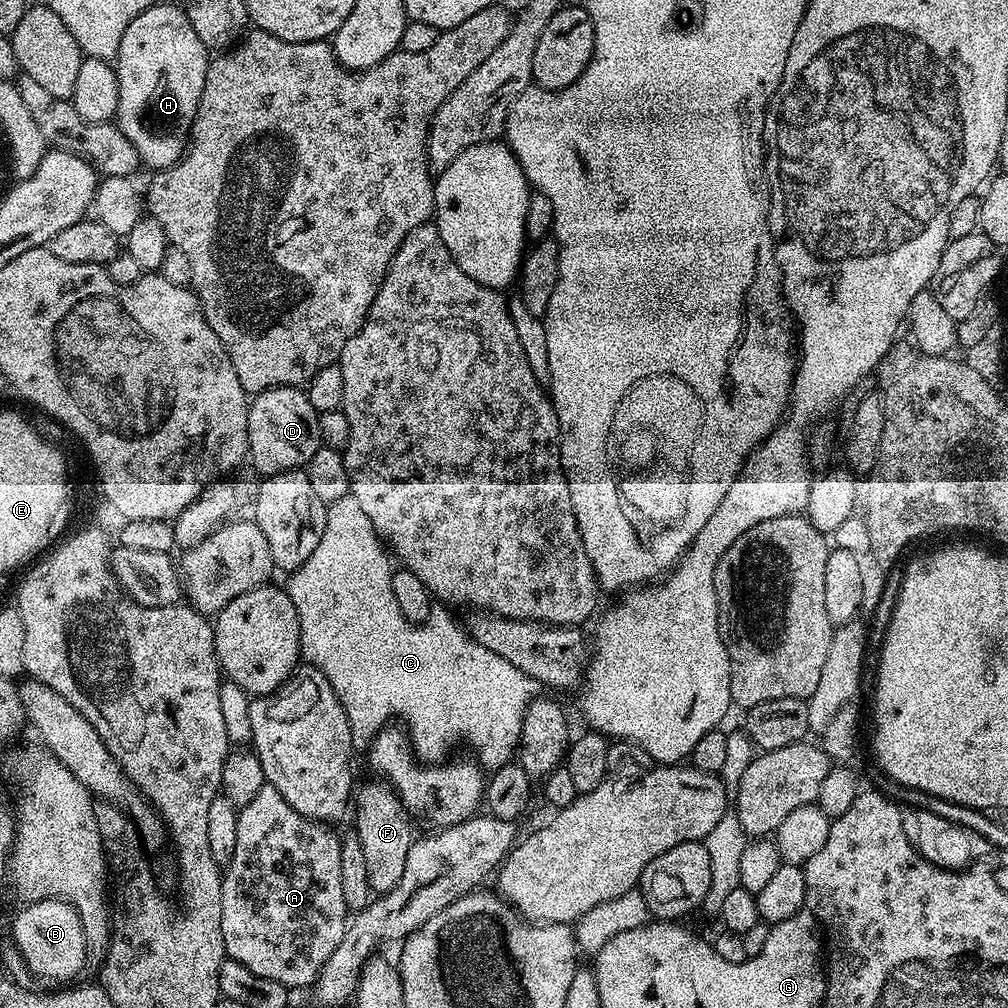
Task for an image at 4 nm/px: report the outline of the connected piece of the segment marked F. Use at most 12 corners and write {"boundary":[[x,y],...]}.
{"boundary":[[387,782],[355,789],[373,893],[394,890],[413,817]]}

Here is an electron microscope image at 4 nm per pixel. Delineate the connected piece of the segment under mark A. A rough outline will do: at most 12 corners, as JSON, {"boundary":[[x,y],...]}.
{"boundary":[[267,782],[222,872],[227,959],[307,989],[338,950],[340,836]]}

